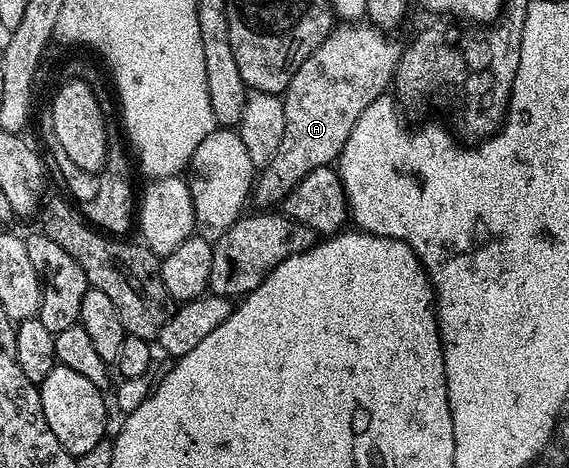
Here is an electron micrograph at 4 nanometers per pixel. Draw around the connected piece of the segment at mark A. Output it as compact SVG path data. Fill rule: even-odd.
M341 23L303 59L303 67L291 75L283 94L287 115L283 143L279 143L271 163L260 170L253 186L251 197L261 204L258 206L280 206L308 173L336 162L359 115L375 99L386 96L393 84L403 45L389 37L388 32L368 23Z

